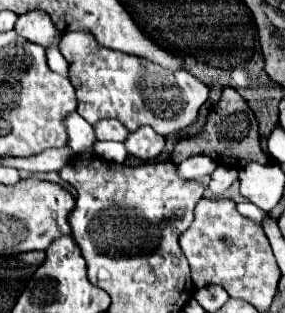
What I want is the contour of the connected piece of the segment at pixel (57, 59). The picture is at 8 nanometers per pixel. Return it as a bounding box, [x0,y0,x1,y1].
[45,48,67,76]

